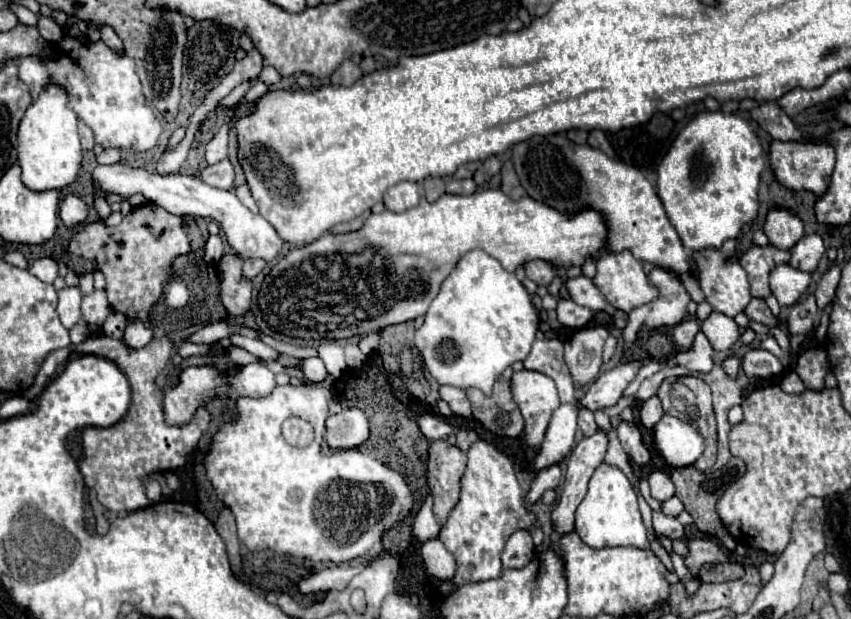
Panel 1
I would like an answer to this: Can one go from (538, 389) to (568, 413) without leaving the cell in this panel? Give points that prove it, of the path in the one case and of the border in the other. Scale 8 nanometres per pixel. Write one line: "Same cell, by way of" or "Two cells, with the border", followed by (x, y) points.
Two cells, with the border (532, 453), (536, 453), (538, 452), (538, 450), (540, 450), (552, 414), (561, 406), (561, 403)

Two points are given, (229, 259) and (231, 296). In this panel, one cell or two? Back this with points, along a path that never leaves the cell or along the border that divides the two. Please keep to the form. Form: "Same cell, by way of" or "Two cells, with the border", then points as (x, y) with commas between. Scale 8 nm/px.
Same cell, by way of (229, 278)

